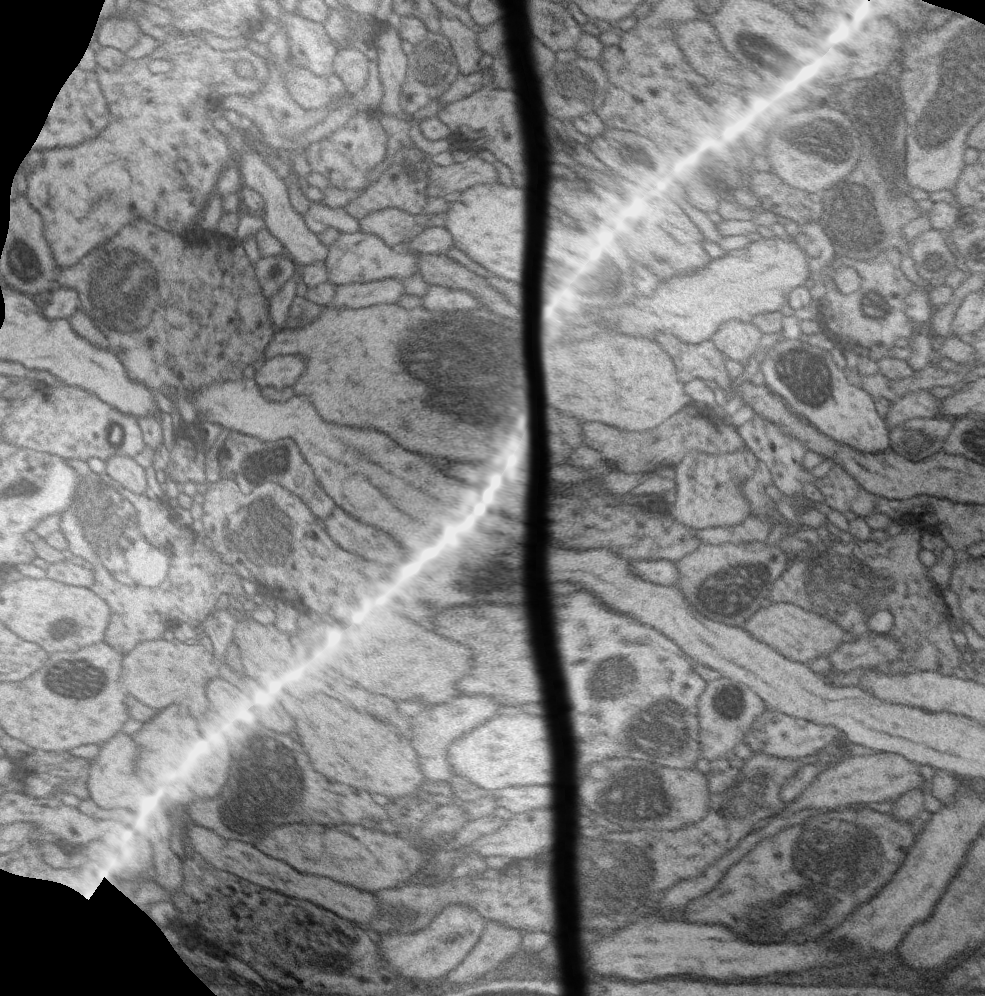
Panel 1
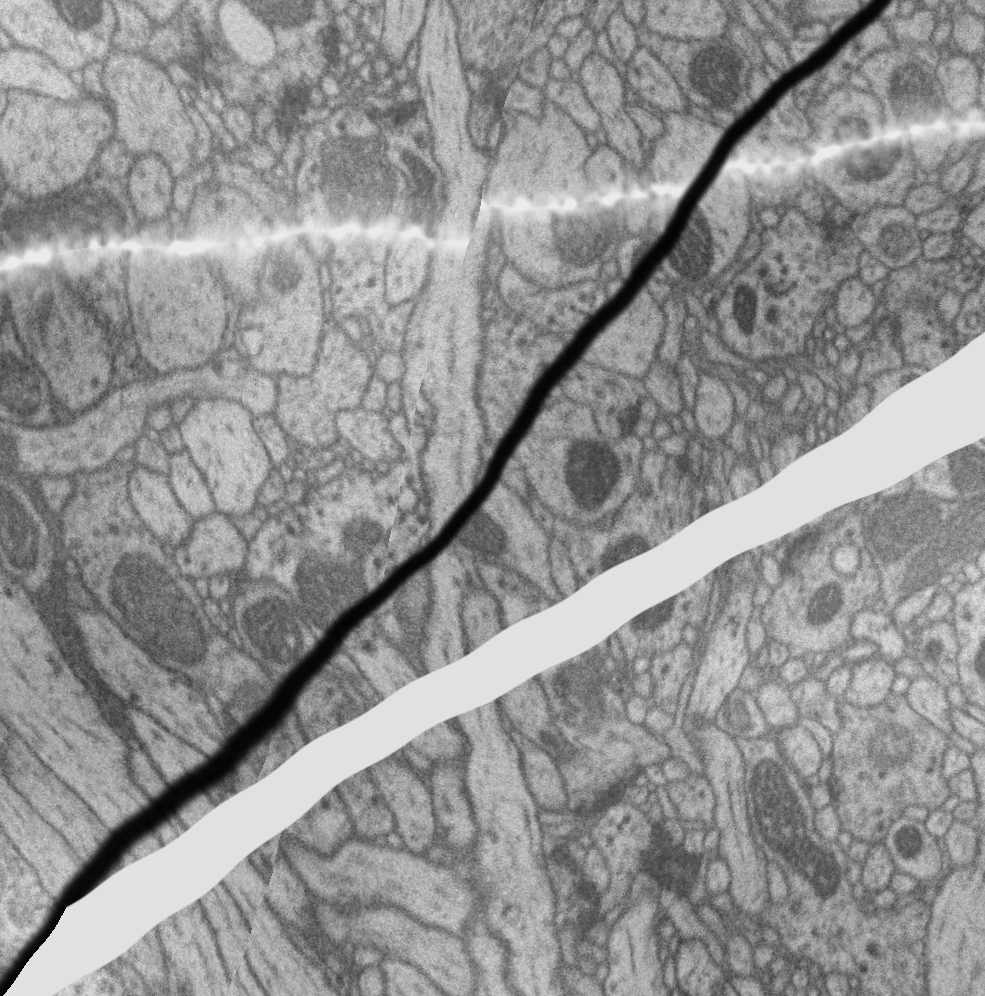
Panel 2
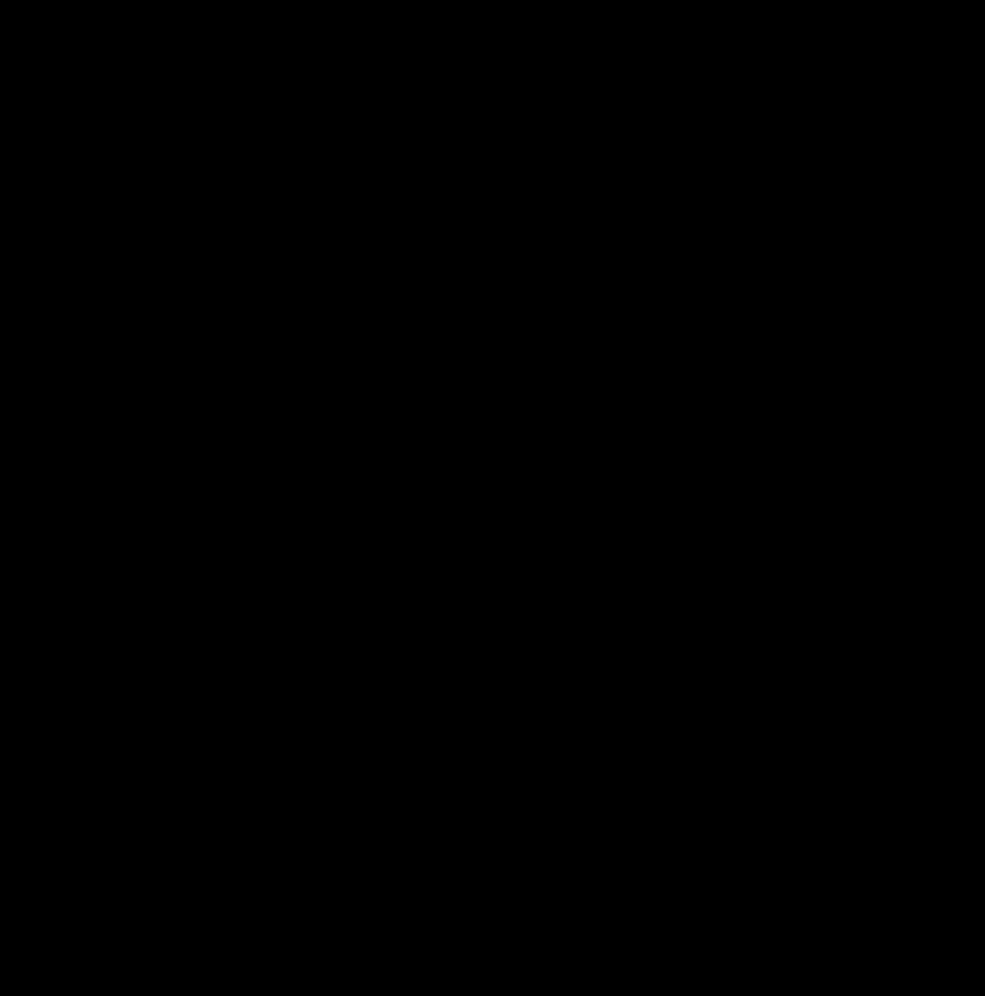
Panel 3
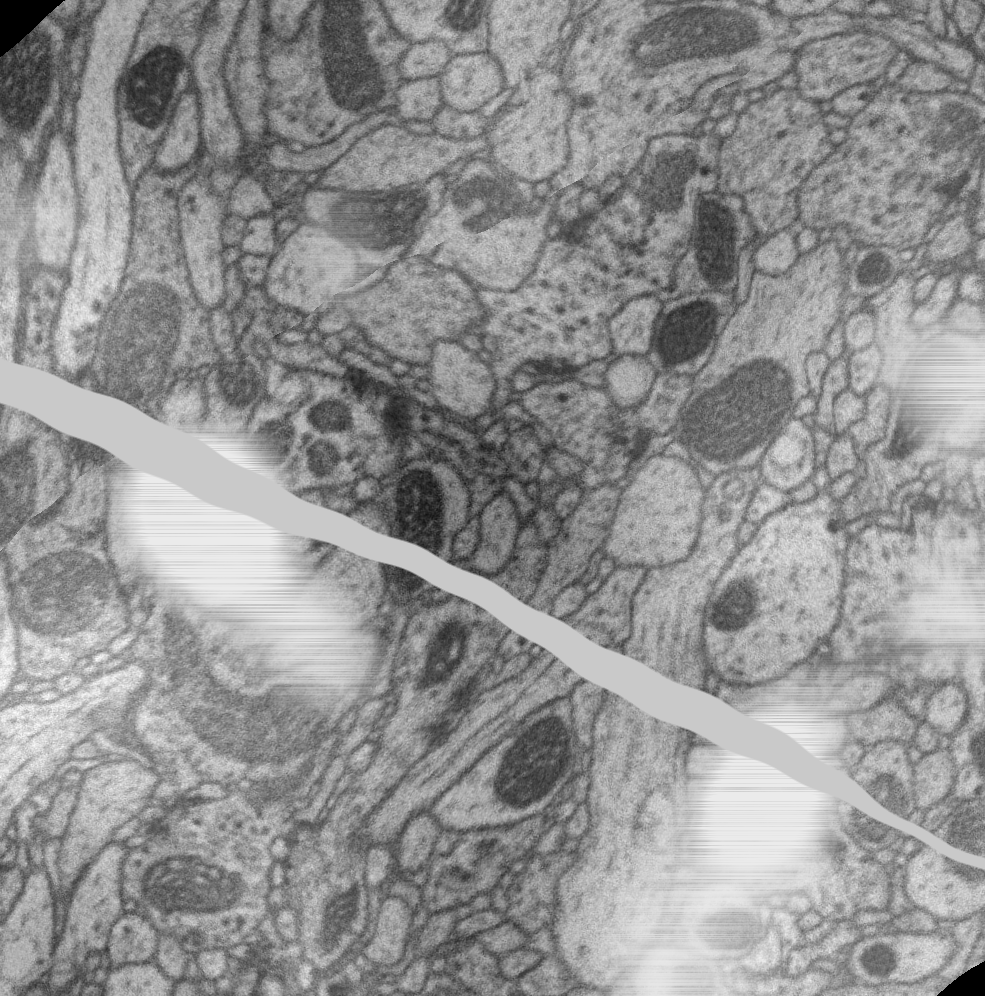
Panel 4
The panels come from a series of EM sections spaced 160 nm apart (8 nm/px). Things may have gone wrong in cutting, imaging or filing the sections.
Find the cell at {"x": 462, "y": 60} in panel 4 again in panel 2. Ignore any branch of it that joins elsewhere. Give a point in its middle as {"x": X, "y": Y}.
{"x": 148, "y": 188}

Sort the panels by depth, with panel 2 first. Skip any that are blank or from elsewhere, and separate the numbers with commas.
2, 1, 4

